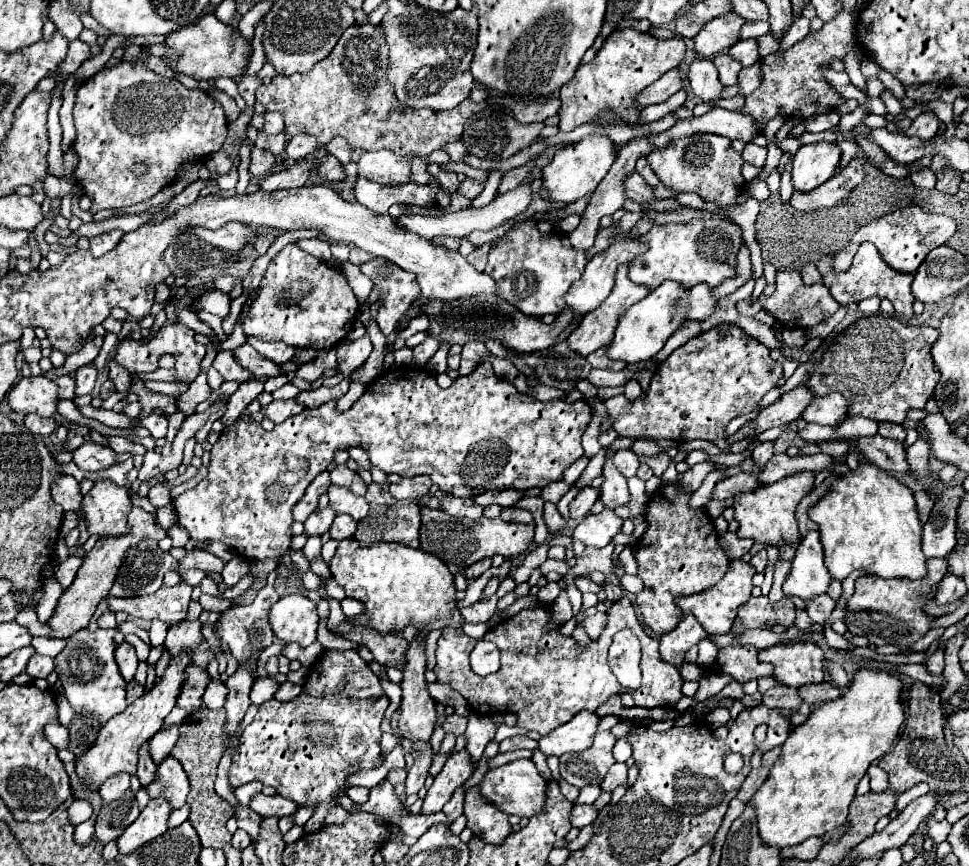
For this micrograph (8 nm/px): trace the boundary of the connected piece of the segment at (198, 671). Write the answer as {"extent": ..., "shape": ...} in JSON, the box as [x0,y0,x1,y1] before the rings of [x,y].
{"extent":[177,665,209,711],"shape":[[[193,665],[189,667],[189,683],[185,683],[185,691],[177,697],[177,705],[191,711],[201,705],[201,697],[209,685],[209,675],[205,669]]]}

